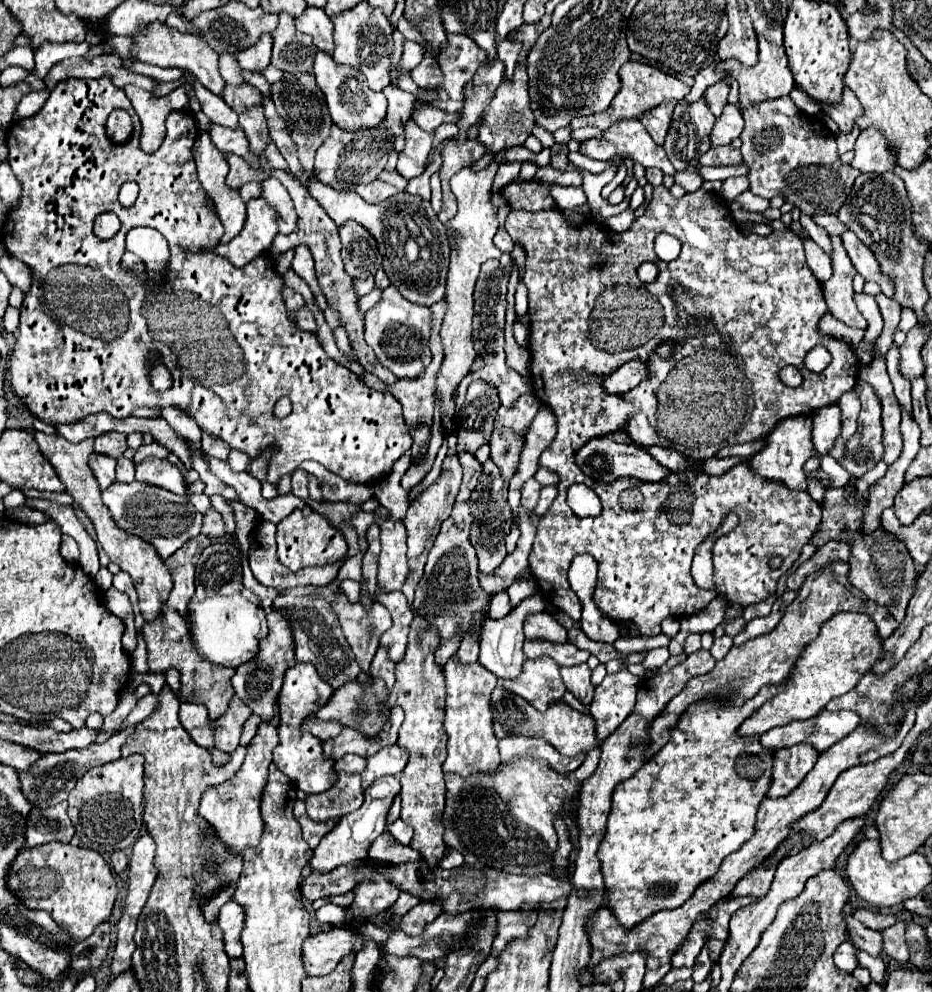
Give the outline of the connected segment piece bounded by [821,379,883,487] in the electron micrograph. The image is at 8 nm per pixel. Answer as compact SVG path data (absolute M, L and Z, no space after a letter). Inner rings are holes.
M857 381L855 391L861 399L861 415L859 415L859 429L855 435L845 443L845 457L837 463L831 455L821 457L821 469L825 469L831 475L831 487L843 487L849 483L851 477L861 477L865 471L869 471L877 461L883 459L883 427L881 427L881 401L875 393L875 389L867 381ZM849 471L849 473L847 473Z

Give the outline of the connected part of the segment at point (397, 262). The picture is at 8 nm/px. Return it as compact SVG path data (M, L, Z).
M313 181L309 191L337 225L353 219L375 237L379 249L383 251L383 271L387 273L391 285L403 293L407 301L429 307L443 299L449 269L449 241L443 223L431 207L431 201L409 193L397 193L385 203L365 203L355 191L337 191L321 185L319 181Z

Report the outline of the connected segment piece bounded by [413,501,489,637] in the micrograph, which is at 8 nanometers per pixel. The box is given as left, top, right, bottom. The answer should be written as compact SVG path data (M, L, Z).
M469 501L455 503L451 517L441 525L441 531L429 551L425 575L415 591L413 609L431 625L435 625L441 637L451 637L457 631L467 633L473 611L481 611L489 605L489 595L479 587L477 581L477 555L469 543L469 527L473 517L469 513Z

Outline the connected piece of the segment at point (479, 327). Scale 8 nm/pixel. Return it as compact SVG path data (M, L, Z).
M491 259L487 261L483 267L481 267L481 273L479 273L479 279L477 279L477 285L475 285L475 317L473 317L473 347L475 347L475 353L477 357L483 359L483 367L477 369L477 371L471 371L467 373L467 377L459 383L457 391L455 393L455 417L459 412L459 409L465 403L465 391L469 387L471 381L475 379L481 379L489 385L493 385L497 389L497 395L501 399L501 405L503 407L511 407L517 397L521 393L527 393L531 391L529 383L525 377L521 377L515 369L507 367L505 363L505 351L503 351L503 345L505 345L505 337L503 337L503 331L505 331L505 307L507 307L507 283L509 283L509 273L507 269L499 263L499 259Z

